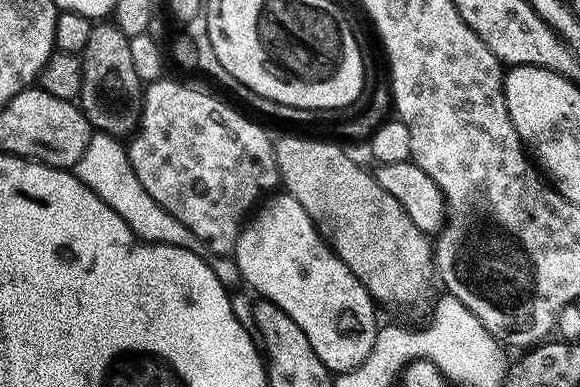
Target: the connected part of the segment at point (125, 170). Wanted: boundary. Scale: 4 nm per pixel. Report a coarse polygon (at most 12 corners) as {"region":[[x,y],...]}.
{"region":[[93,132],[76,162],[86,184],[140,241],[197,249],[142,188],[125,143]]}

